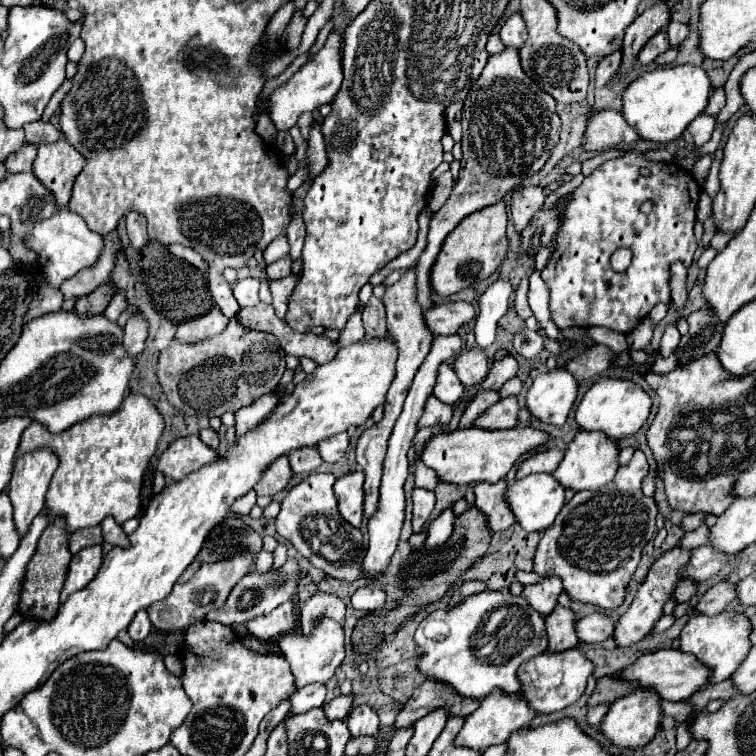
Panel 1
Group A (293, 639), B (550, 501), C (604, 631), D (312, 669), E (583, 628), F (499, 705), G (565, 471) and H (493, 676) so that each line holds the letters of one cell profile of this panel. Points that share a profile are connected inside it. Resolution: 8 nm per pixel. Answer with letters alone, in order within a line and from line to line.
A D
B
C E
F
G
H

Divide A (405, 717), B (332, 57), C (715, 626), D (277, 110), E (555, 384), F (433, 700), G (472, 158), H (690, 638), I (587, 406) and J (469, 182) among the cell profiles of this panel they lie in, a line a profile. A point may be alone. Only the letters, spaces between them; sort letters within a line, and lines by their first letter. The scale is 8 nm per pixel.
A F
B D
C H
E
G J
I

